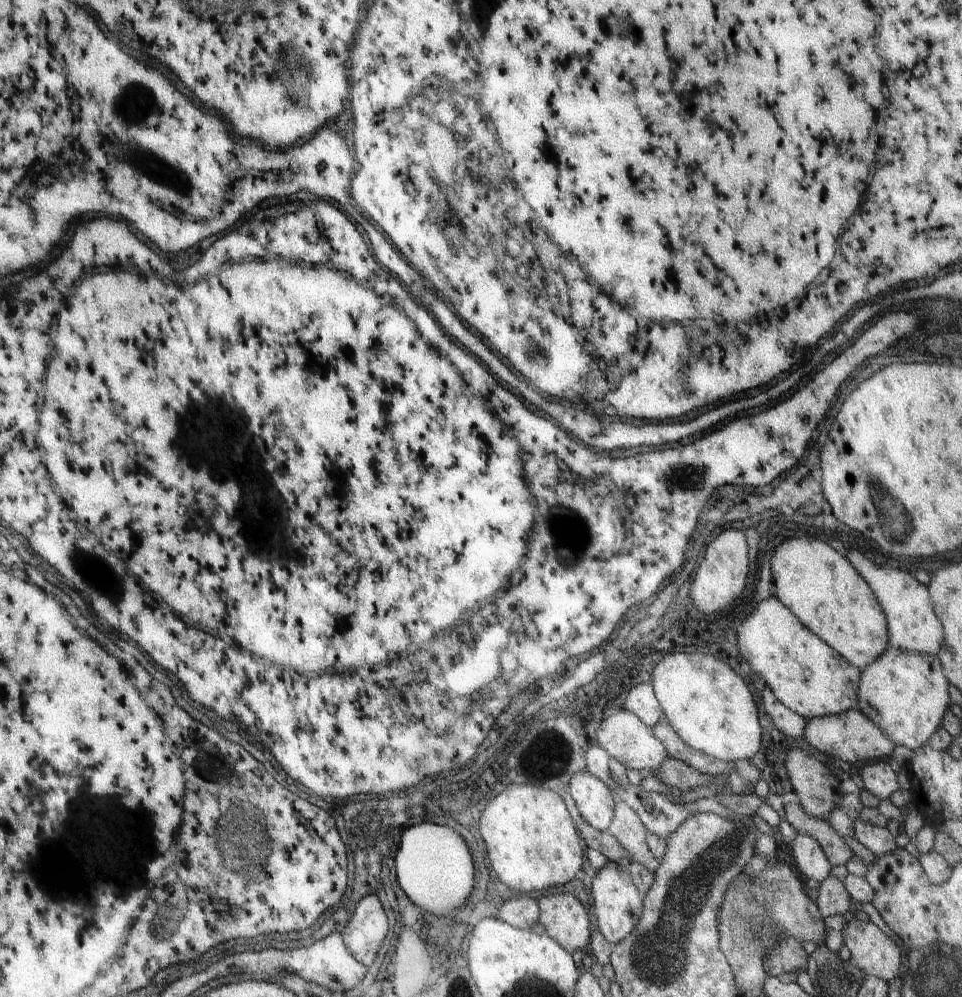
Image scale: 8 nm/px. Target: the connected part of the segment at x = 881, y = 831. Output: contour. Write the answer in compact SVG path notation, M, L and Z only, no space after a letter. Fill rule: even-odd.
M859 817L852 820L853 837L875 857L889 855L896 850L895 842L885 827L878 827L862 821Z

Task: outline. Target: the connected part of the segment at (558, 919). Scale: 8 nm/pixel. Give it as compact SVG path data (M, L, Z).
M555 891L553 895L543 896L536 900L538 904L537 922L543 926L545 935L560 944L569 954L574 950L588 951L592 925L587 917L586 907L572 894Z

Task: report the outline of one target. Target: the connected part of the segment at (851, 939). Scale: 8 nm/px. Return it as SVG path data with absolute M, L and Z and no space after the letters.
M856 918L847 921L841 929L842 944L850 952L850 960L864 972L865 975L874 976L884 981L891 980L900 975L902 971L900 952L889 937L887 937L875 924L859 921Z

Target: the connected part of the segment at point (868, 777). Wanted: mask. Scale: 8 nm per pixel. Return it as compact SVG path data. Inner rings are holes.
M887 760L865 762L859 775L863 788L878 799L887 799L892 792L898 790L895 772L889 767Z

